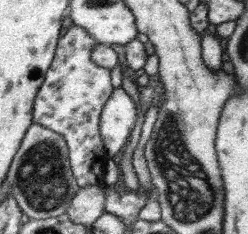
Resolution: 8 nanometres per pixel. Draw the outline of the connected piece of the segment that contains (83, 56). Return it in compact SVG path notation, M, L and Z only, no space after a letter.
M71 25L57 40L55 52L37 89L32 106L32 123L60 134L68 148L68 163L78 187L103 186L103 167L109 158L98 131L103 104L114 89L109 83L109 69L90 59L95 40L85 30Z

